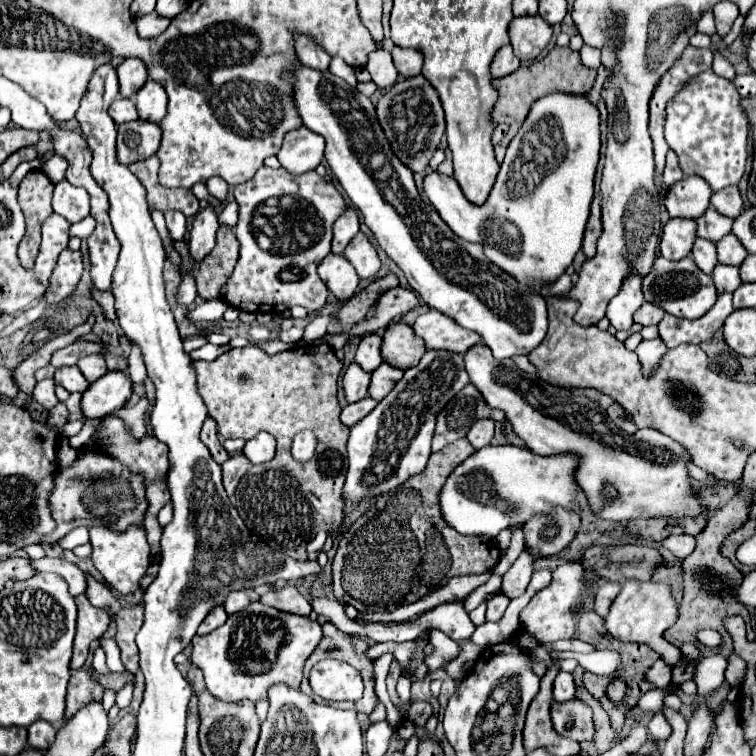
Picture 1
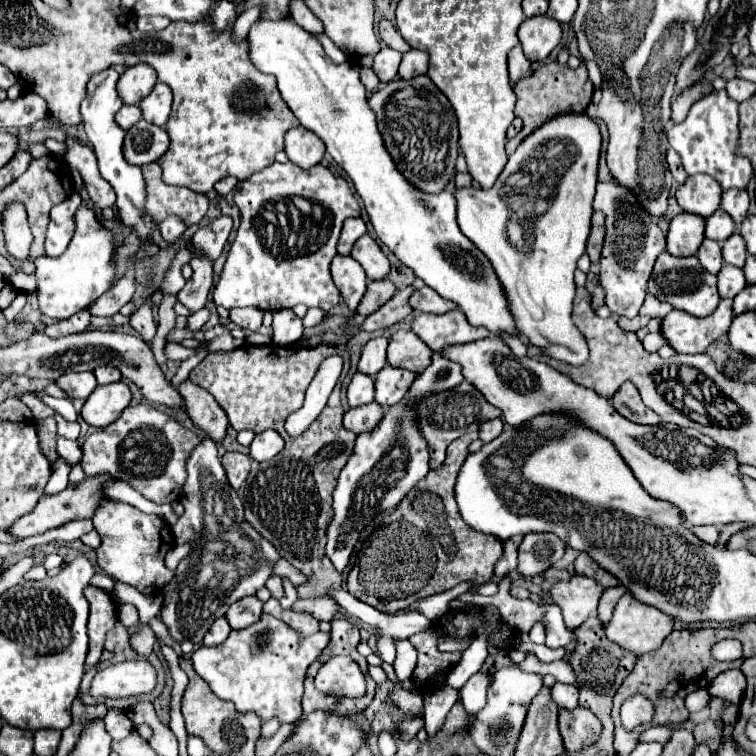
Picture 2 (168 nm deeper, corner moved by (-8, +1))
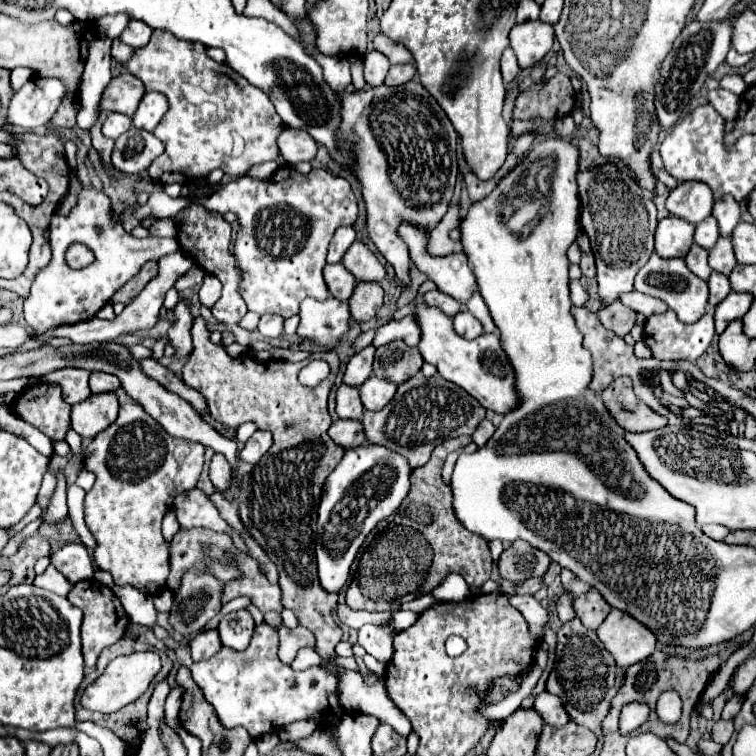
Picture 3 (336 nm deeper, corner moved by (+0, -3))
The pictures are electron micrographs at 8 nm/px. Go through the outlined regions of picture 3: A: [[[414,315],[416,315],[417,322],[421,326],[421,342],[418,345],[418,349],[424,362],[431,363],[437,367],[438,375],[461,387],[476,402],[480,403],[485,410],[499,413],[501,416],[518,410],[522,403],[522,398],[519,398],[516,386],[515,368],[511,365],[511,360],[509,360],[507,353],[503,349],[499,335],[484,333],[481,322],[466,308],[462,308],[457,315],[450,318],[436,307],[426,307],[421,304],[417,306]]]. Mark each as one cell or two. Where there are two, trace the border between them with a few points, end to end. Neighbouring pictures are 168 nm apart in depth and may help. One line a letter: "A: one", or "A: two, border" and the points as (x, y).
A: two, border (452, 318), (453, 329), (465, 338), (474, 339), (483, 332)

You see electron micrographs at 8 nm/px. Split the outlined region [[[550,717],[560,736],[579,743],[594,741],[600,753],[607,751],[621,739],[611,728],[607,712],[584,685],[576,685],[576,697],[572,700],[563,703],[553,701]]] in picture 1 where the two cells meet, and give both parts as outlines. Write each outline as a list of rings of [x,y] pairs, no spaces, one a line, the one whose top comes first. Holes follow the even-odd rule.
[[[576,685],[576,698],[583,699],[593,709],[594,722],[596,731],[594,736],[594,745],[598,752],[603,753],[616,744],[621,739],[618,734],[610,726],[610,718],[605,710],[603,710],[599,701],[593,698],[585,689],[584,685]]]
[[[580,698],[567,702],[552,702],[550,717],[555,731],[560,736],[571,738],[579,743],[594,741],[596,725],[593,709]]]

